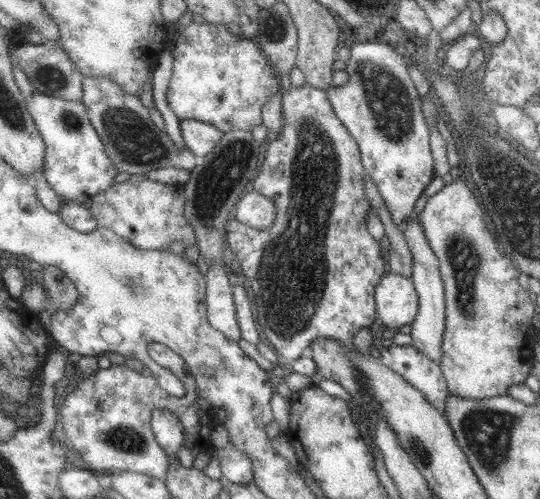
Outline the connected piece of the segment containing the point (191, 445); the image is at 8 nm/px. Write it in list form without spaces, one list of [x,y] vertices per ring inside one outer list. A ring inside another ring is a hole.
[[[151,343],[149,354],[160,365],[175,372],[184,381],[186,396],[176,396],[164,390],[154,375],[147,371],[132,370],[127,364],[111,365],[100,369],[92,376],[78,374],[76,389],[67,395],[61,410],[60,431],[72,446],[75,458],[83,459],[91,470],[97,473],[137,472],[154,478],[164,479],[171,466],[170,457],[157,441],[151,428],[154,410],[172,410],[185,427],[184,444],[178,458],[184,466],[192,468],[196,457],[209,449],[210,436],[216,425],[212,409],[204,409],[198,404],[196,376],[174,350],[168,346]]]

